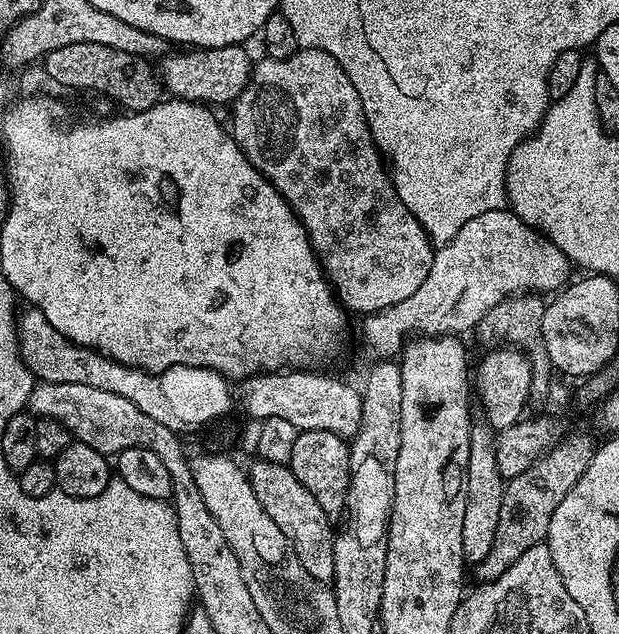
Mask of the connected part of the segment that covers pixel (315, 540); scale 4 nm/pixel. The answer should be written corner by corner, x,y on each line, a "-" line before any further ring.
261,459
254,461
252,466
247,466
246,472
254,487
254,495
258,495
258,503
262,503
266,515
270,515
270,519
278,523
278,531
282,531
290,547
294,547
294,555
298,555
298,563
302,563
302,567
306,567
306,571
310,571
314,579
325,583
331,582
334,575
334,543
336,542
333,522
326,515
326,511
318,507
318,499
314,499
314,495
310,495
310,491
306,491
302,483
298,483
298,479
287,464

